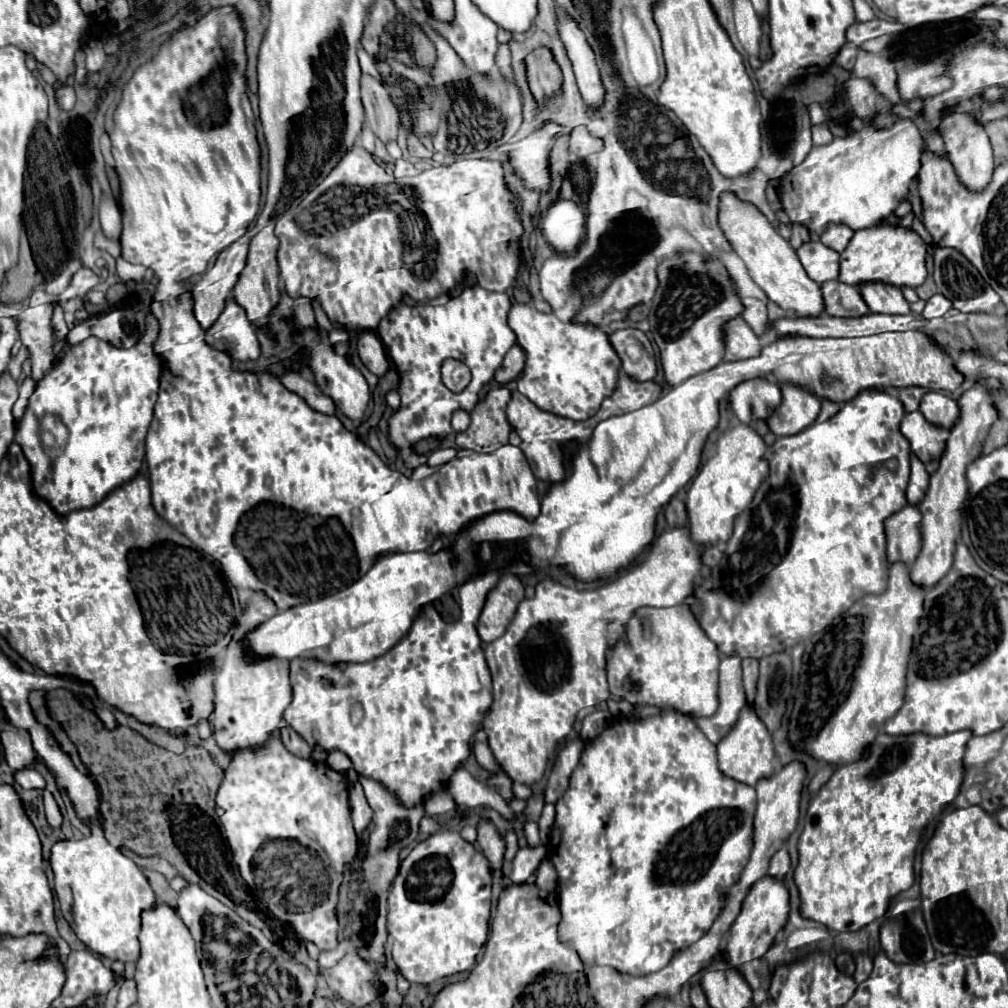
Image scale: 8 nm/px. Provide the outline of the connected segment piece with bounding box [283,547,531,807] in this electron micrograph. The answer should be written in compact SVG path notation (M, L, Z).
M511 547L503 549L493 567L483 569L477 577L459 588L462 606L459 621L445 623L429 605L415 619L409 635L373 661L329 665L317 659L291 659L293 701L285 709L283 719L309 745L319 745L325 751L339 749L347 753L357 773L383 783L405 807L423 803L429 793L443 789L453 771L471 755L469 741L479 731L479 725L493 703L493 695L489 695L489 687L493 685L481 649L481 639L477 635L477 619L483 609L487 589L491 589L505 571L525 575L531 569L523 561L515 559L515 551Z

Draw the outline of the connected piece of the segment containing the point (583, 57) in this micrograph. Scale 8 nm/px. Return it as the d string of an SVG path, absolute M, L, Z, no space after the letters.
M569 15L563 17L563 23L559 25L559 35L573 63L577 85L585 103L597 107L599 103L603 103L603 83L599 79L599 69L595 67L595 53L591 51L591 47L587 47L583 31L579 31L579 25Z

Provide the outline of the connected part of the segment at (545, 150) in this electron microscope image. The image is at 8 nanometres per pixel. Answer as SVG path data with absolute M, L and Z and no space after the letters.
M547 123L541 131L525 137L523 141L507 145L507 153L511 157L511 163L515 171L527 181L531 189L545 191L549 187L549 147L551 137L559 133L561 127L555 123Z

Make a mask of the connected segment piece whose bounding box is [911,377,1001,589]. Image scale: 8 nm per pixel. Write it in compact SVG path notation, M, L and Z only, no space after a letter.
M977 379L959 399L959 419L951 427L951 437L947 439L947 449L941 457L939 469L931 475L929 489L919 503L923 521L921 521L921 535L923 535L923 547L917 557L917 561L911 565L911 579L917 585L923 585L931 589L947 571L951 569L953 563L953 553L955 545L961 539L961 515L959 509L967 497L967 477L965 469L969 463L973 463L977 457L981 457L985 437L991 429L991 425L999 419L997 407L995 407L995 397L999 395L1001 381L999 379Z

